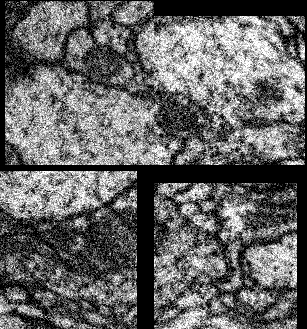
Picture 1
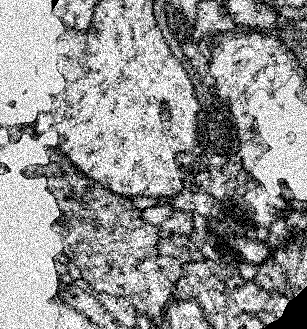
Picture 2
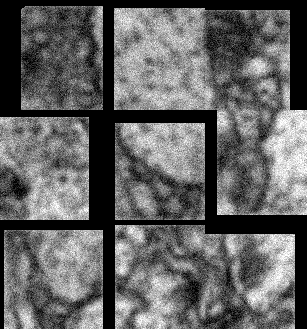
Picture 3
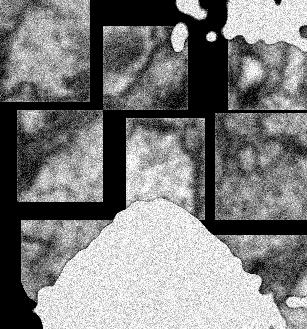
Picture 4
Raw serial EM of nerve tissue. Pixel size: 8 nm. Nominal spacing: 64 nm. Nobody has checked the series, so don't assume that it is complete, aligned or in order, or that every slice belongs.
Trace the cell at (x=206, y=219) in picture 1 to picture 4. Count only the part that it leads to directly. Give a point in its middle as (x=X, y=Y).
(x=270, y=151)

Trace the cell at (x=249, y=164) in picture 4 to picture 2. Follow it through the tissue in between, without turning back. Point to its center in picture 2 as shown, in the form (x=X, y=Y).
(x=165, y=248)

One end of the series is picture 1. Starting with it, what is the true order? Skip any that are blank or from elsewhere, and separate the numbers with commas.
1, 2, 4, 3

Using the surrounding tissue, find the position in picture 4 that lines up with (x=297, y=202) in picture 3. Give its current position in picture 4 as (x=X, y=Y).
(x=72, y=37)

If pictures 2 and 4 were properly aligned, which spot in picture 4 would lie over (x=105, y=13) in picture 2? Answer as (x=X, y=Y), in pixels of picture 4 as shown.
(x=34, y=229)

